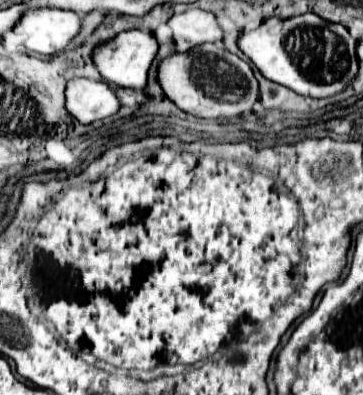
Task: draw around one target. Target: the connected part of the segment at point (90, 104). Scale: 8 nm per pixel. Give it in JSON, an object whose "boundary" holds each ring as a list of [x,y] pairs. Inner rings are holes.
{"boundary":[[[75,78],[69,80],[67,86],[67,110],[81,124],[89,126],[95,120],[117,114],[121,110],[121,102],[105,82]]]}

